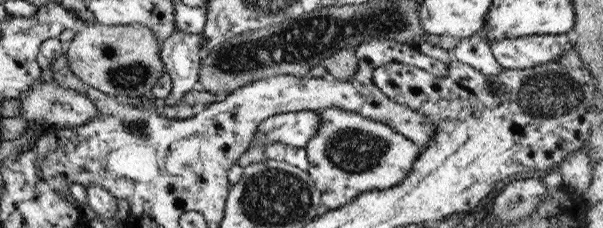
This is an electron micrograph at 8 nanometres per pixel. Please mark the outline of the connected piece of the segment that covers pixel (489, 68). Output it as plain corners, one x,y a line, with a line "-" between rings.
479,36
460,39
460,43
450,51
450,54
452,59
469,64
486,76
496,76
504,70
486,39

